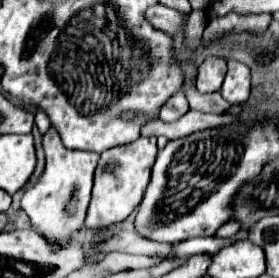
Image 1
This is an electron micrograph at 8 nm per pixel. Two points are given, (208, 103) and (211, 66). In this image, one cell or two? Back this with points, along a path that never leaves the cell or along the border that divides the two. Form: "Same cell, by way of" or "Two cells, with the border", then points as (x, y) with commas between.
Two cells, with the border (197, 69), (196, 87), (197, 90), (200, 91), (200, 93), (210, 94), (214, 91), (220, 90)

